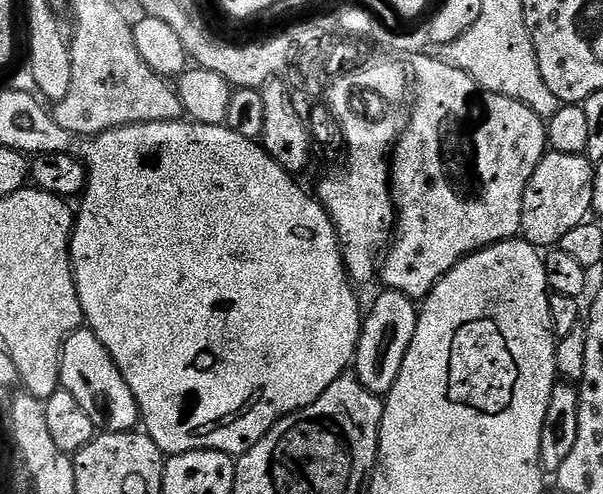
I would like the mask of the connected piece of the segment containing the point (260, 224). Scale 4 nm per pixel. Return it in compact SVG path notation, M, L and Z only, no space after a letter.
M191 120L143 122L119 126L85 142L82 161L88 168L88 185L79 199L80 210L78 206L76 227L72 229L72 271L87 329L102 340L118 372L130 384L140 409L143 433L158 444L165 456L195 450L217 450L233 456L250 452L283 418L314 404L334 380L346 373L356 357L362 306L360 310L357 287L344 267L344 251L331 216L265 152L263 145L229 130L227 125L211 126Z

